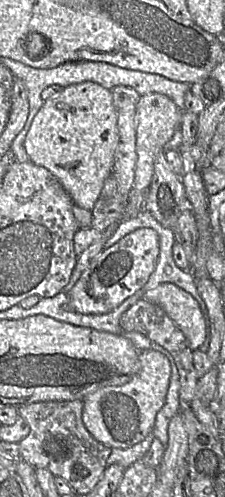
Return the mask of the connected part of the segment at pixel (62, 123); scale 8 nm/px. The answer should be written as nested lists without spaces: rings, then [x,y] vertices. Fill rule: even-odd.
[[[90,81],[73,84],[64,87],[56,96],[44,100],[25,137],[24,147],[30,161],[56,177],[75,205],[92,211],[106,179],[112,174],[119,143],[117,120],[118,110],[114,106],[111,90]]]

